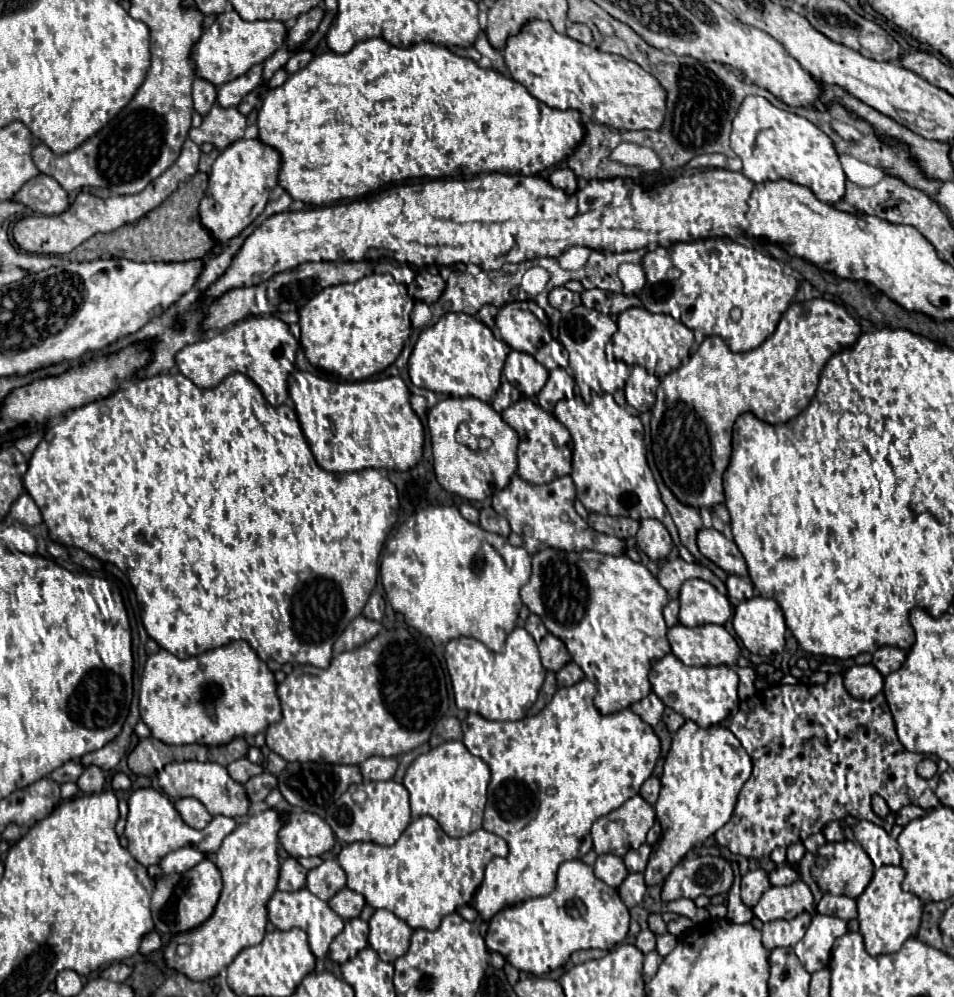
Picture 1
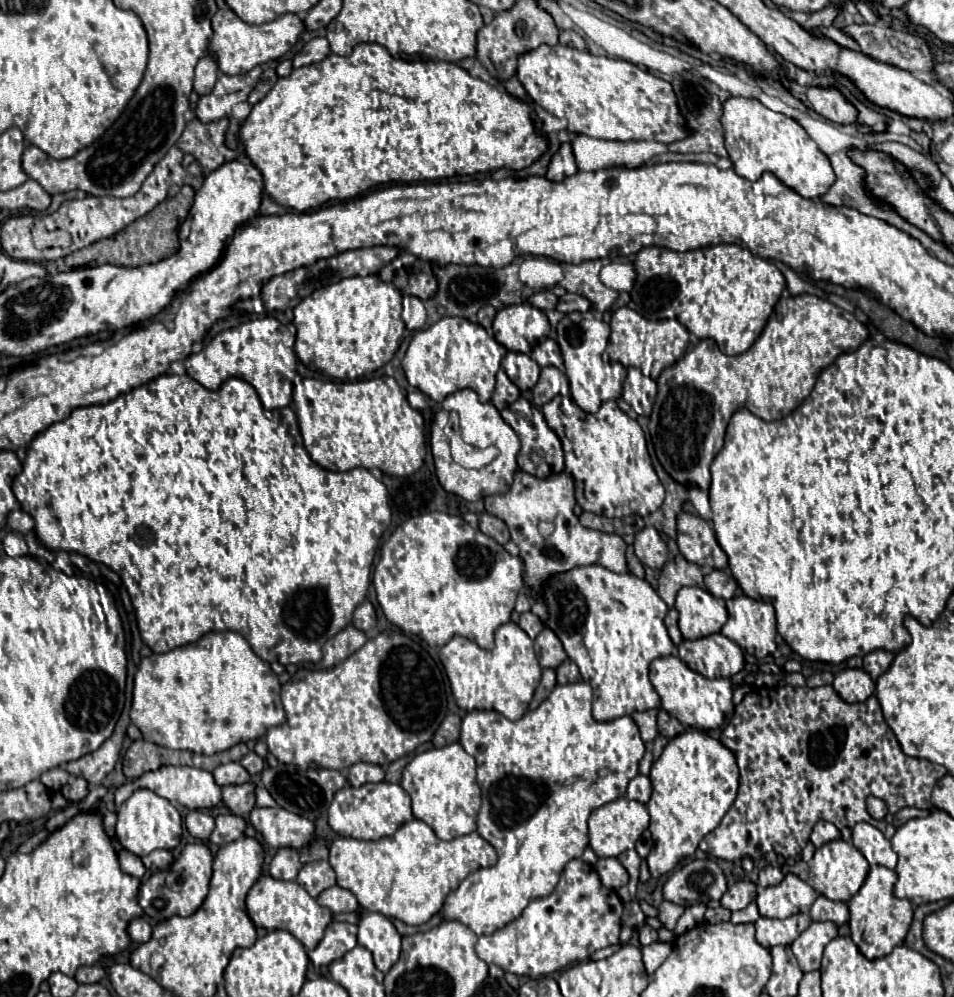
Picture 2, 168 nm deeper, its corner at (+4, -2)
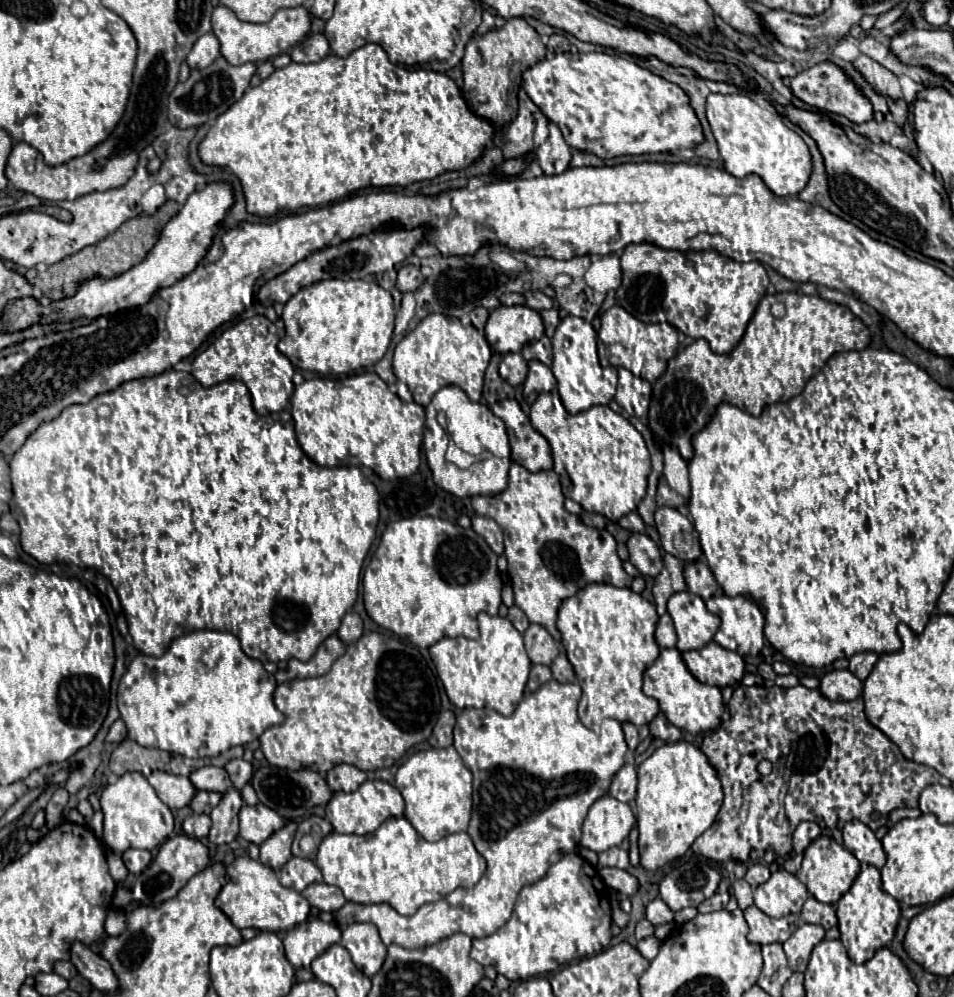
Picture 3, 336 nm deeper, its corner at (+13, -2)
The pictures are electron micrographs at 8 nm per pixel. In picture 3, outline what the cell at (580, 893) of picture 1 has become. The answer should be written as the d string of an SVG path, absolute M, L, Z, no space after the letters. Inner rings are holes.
M573 851L551 865L543 879L521 889L511 919L493 935L473 939L471 957L483 967L495 967L497 973L505 975L509 981L525 981L555 971L573 959L599 953L609 943L609 887L599 871Z

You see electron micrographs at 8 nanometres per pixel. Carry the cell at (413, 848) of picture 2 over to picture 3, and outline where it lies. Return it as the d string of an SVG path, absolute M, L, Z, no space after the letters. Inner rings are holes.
M391 817L375 833L329 833L319 845L315 865L321 869L323 881L339 887L347 901L389 903L397 913L413 915L421 905L439 901L457 887L473 887L485 873L487 863L467 833L453 833L429 843L405 817Z

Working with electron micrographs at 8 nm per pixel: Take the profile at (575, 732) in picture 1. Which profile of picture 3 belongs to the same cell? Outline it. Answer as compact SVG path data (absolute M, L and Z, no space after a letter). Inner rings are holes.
M555 679L543 683L531 695L525 695L517 705L515 713L509 717L499 715L491 709L463 709L457 715L455 725L455 749L461 755L465 767L473 773L473 815L469 823L469 837L475 849L487 861L487 869L477 885L471 889L457 889L437 903L423 905L415 915L403 917L391 905L361 905L347 901L339 911L333 913L337 927L347 927L351 923L375 923L385 945L401 945L405 949L419 949L435 945L453 933L465 933L471 939L487 937L499 927L503 927L515 905L521 887L525 883L535 883L545 875L545 871L557 863L569 851L579 847L581 825L589 807L603 795L609 793L609 783L613 775L623 767L627 747L621 723L615 719L605 719L601 723L601 733L587 729L577 717L577 703L581 697L581 687L577 683L559 683Z

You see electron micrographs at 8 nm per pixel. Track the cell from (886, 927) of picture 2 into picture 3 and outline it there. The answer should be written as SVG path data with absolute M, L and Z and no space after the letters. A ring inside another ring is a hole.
M861 865L861 871L851 885L851 889L837 903L837 927L841 931L841 943L845 945L849 959L857 965L869 961L877 949L887 947L895 935L895 927L899 921L899 903L883 891L881 875L877 867Z

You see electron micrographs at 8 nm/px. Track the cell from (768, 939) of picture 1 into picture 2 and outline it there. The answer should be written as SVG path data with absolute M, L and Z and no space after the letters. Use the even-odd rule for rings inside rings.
M799 913L788 919L766 919L760 917L756 921L756 941L770 949L774 945L792 945L792 941L798 937L811 923L807 914Z

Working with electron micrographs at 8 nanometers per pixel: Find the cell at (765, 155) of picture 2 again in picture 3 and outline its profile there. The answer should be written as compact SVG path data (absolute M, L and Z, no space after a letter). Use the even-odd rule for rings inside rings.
M711 93L707 97L707 119L709 119L711 131L717 139L719 153L725 161L725 171L729 171L731 175L735 175L739 179L743 179L751 173L759 175L763 179L763 183L779 197L797 195L805 187L805 183L809 181L809 171L811 171L809 149L807 149L805 141L793 129L789 129L773 109L761 107L755 99L751 99L745 93L731 93L731 95Z

